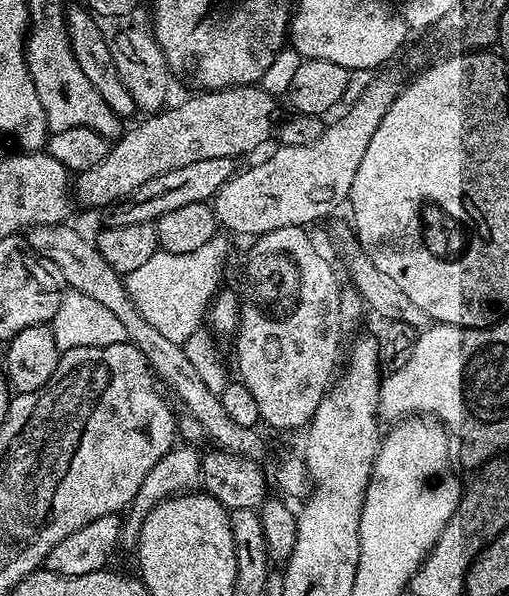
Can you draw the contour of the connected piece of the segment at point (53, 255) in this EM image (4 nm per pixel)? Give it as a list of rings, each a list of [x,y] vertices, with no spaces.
[[[69,225],[30,226],[27,230],[28,244],[36,254],[51,260],[51,264],[55,264],[55,268],[59,268],[62,283],[68,289],[83,292],[83,296],[91,296],[91,300],[103,304],[117,319],[123,320],[123,328],[127,328],[128,341],[132,342],[135,348],[139,348],[139,352],[145,354],[145,359],[149,361],[149,369],[153,371],[154,375],[162,383],[165,381],[167,385],[173,386],[174,392],[185,404],[184,411],[195,420],[199,420],[206,435],[210,439],[213,437],[217,441],[214,443],[218,447],[235,456],[240,456],[240,454],[245,454],[241,456],[257,456],[253,454],[263,453],[265,446],[261,443],[260,436],[256,434],[258,431],[248,426],[235,424],[235,420],[231,420],[231,416],[227,416],[220,397],[203,384],[203,380],[195,372],[194,365],[187,360],[184,345],[167,340],[167,336],[163,336],[157,331],[148,320],[143,320],[143,312],[139,312],[139,308],[135,308],[135,304],[125,288],[125,278],[117,274],[115,268],[111,268],[111,264],[107,264],[107,260],[103,260],[103,256],[90,239],[88,242],[75,227]]]

